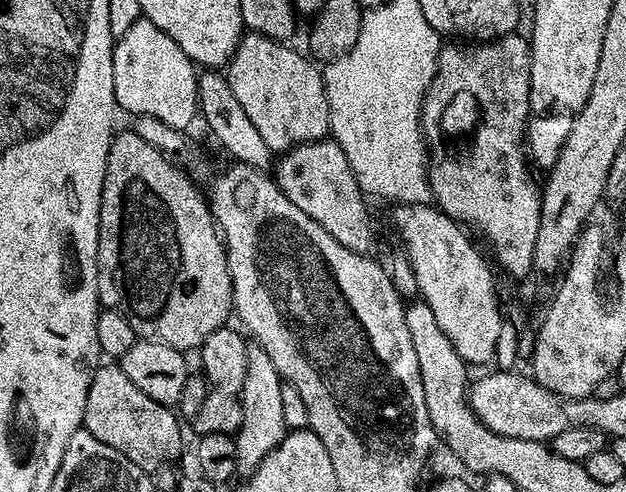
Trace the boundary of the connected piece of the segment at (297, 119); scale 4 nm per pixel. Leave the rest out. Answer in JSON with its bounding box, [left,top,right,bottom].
[226,33,331,152]

